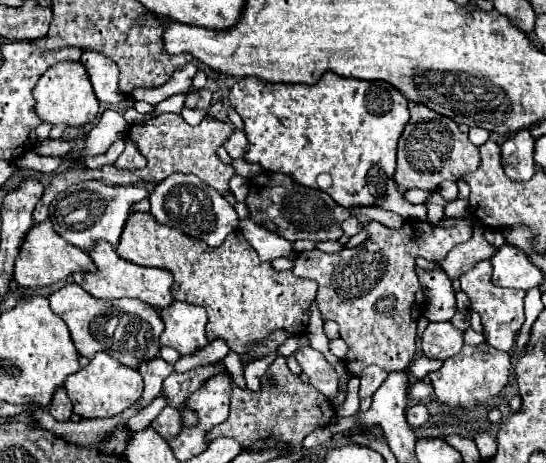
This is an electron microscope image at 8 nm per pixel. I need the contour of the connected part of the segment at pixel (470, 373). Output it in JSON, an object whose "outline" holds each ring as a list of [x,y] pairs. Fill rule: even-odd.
{"outline":[[[464,346],[456,356],[448,358],[444,366],[436,372],[428,374],[428,380],[434,384],[434,392],[440,402],[460,408],[474,408],[476,404],[490,406],[500,390],[508,382],[510,372],[510,354],[500,352],[492,346]]]}

